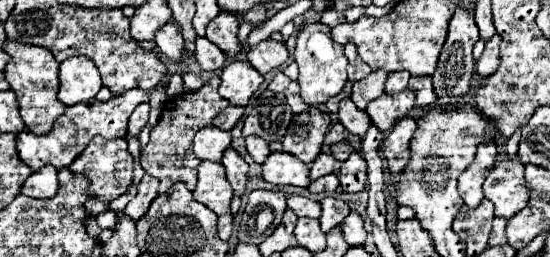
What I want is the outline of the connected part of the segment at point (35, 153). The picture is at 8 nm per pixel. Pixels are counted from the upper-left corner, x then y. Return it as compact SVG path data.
M134 88L134 90L128 90L126 94L122 94L118 98L112 98L108 102L90 100L90 102L84 102L84 104L78 104L78 106L70 106L70 108L66 108L66 112L62 116L56 118L56 122L54 122L54 126L48 134L36 136L30 130L22 130L16 136L18 154L20 154L22 162L26 162L34 172L40 170L46 164L52 164L58 170L66 168L66 166L70 166L70 162L74 162L74 158L88 146L88 142L94 136L104 136L108 140L124 138L124 134L128 130L128 118L132 114L132 110L140 102L146 102L148 98L150 96L146 96L144 90Z

